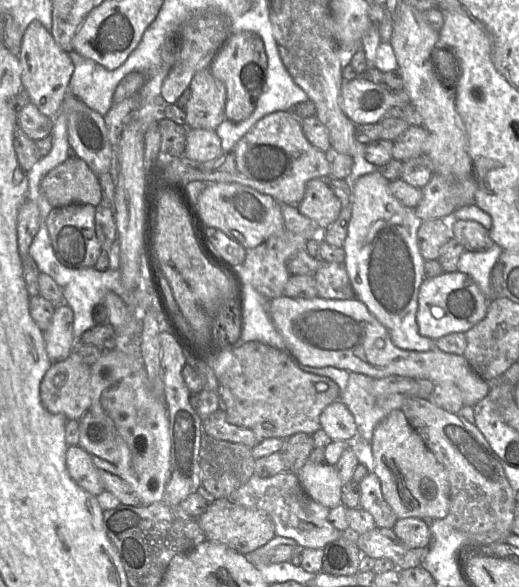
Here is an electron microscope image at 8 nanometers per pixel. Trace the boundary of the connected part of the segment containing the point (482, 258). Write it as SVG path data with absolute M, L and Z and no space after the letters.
M494 243L486 250L466 250L457 263L457 270L471 277L488 301L497 299L492 292L490 274L502 253L503 249Z

